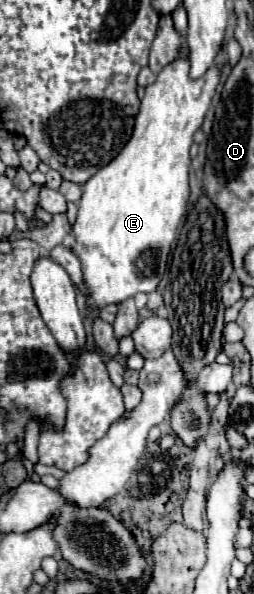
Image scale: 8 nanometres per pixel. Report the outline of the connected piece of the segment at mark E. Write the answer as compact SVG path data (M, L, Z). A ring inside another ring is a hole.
M221 49L215 57L215 65L211 65L211 69L207 69L207 73L199 79L189 77L187 51L181 53L175 61L171 61L171 65L165 65L159 71L155 83L145 87L145 97L141 99L141 107L135 117L133 135L127 141L127 145L109 165L99 169L99 173L95 173L83 185L83 197L81 197L77 221L73 225L73 233L77 239L73 253L81 259L85 285L91 291L87 299L89 317L95 317L99 313L99 307L103 305L121 303L139 291L151 293L153 289L157 289L167 269L167 259L177 239L179 225L187 215L187 203L191 195L189 147L193 145L193 135L201 127L205 113L211 107L215 87L221 79L223 61L225 61L225 51Z

